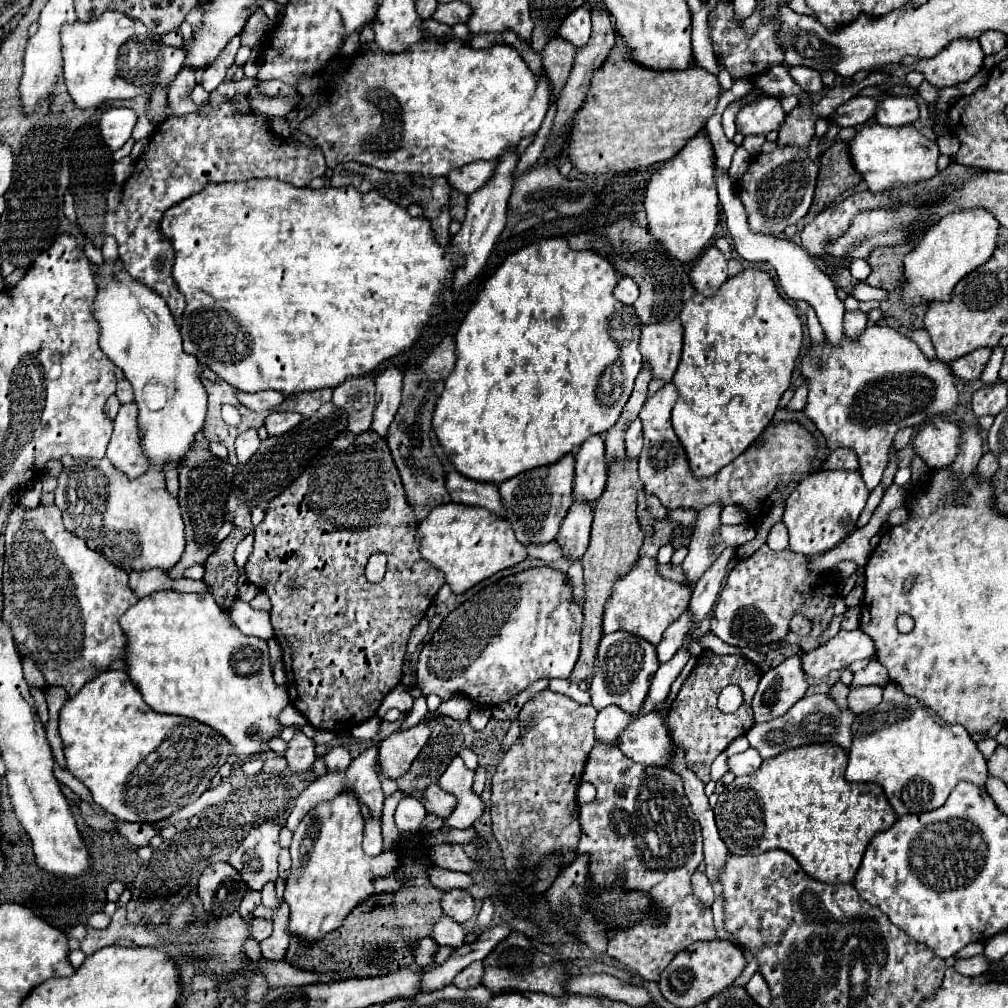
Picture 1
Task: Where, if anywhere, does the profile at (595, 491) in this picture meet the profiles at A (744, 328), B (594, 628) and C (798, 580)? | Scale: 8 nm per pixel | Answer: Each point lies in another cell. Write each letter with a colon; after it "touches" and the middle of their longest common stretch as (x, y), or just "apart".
A: apart
B: touches (605, 485)
C: apart

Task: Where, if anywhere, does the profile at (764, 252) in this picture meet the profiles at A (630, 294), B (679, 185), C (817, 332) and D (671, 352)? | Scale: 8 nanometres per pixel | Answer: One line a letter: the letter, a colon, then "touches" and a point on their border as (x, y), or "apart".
A: apart
B: touches (716, 188)
C: touches (819, 321)
D: apart

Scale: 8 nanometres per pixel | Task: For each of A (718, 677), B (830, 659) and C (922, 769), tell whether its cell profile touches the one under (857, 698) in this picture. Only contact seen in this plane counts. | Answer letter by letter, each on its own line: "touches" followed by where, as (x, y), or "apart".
A: apart
B: apart
C: touches (873, 707)

